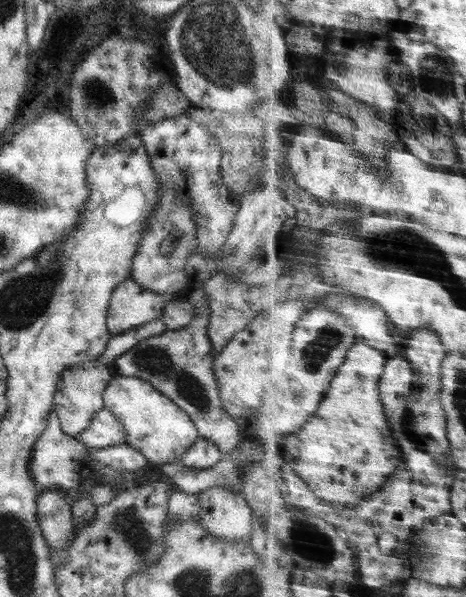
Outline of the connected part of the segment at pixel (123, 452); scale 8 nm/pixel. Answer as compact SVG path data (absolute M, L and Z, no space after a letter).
M126 443L112 445L106 448L89 449L91 455L100 465L107 465L117 471L137 471L148 463L143 453Z

